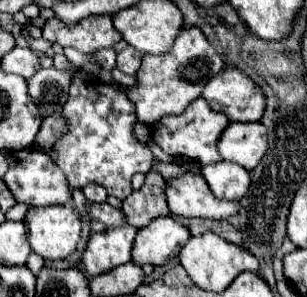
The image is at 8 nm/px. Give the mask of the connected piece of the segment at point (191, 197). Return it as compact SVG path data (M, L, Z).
M183 173L179 177L167 179L165 195L171 213L181 217L227 219L239 211L237 201L215 199L207 187L207 181L199 173Z

